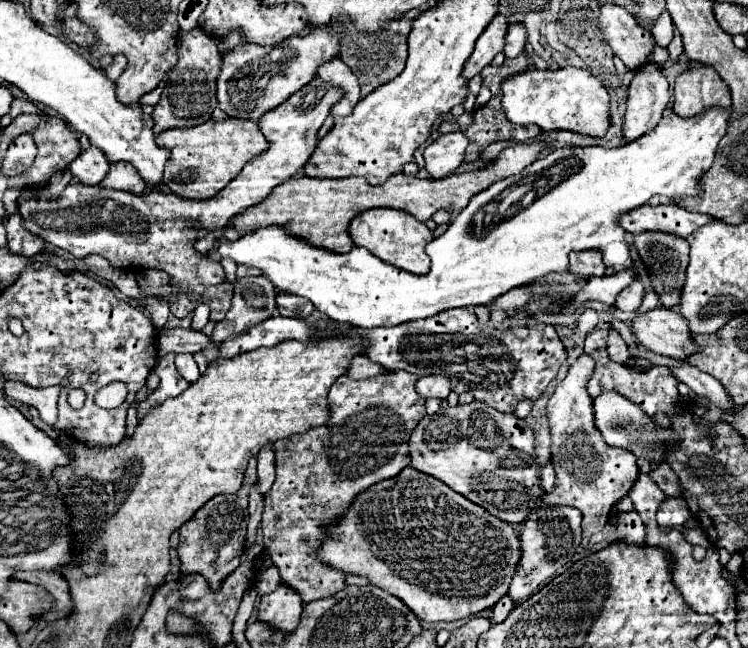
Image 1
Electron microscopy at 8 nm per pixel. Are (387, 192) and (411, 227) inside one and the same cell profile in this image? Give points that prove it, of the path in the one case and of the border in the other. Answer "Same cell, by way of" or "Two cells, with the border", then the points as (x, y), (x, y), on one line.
Two cells, with the border (355, 246), (349, 234), (350, 221), (358, 213), (363, 213), (371, 208), (392, 208), (406, 211), (406, 213), (416, 217), (418, 221), (426, 224)

